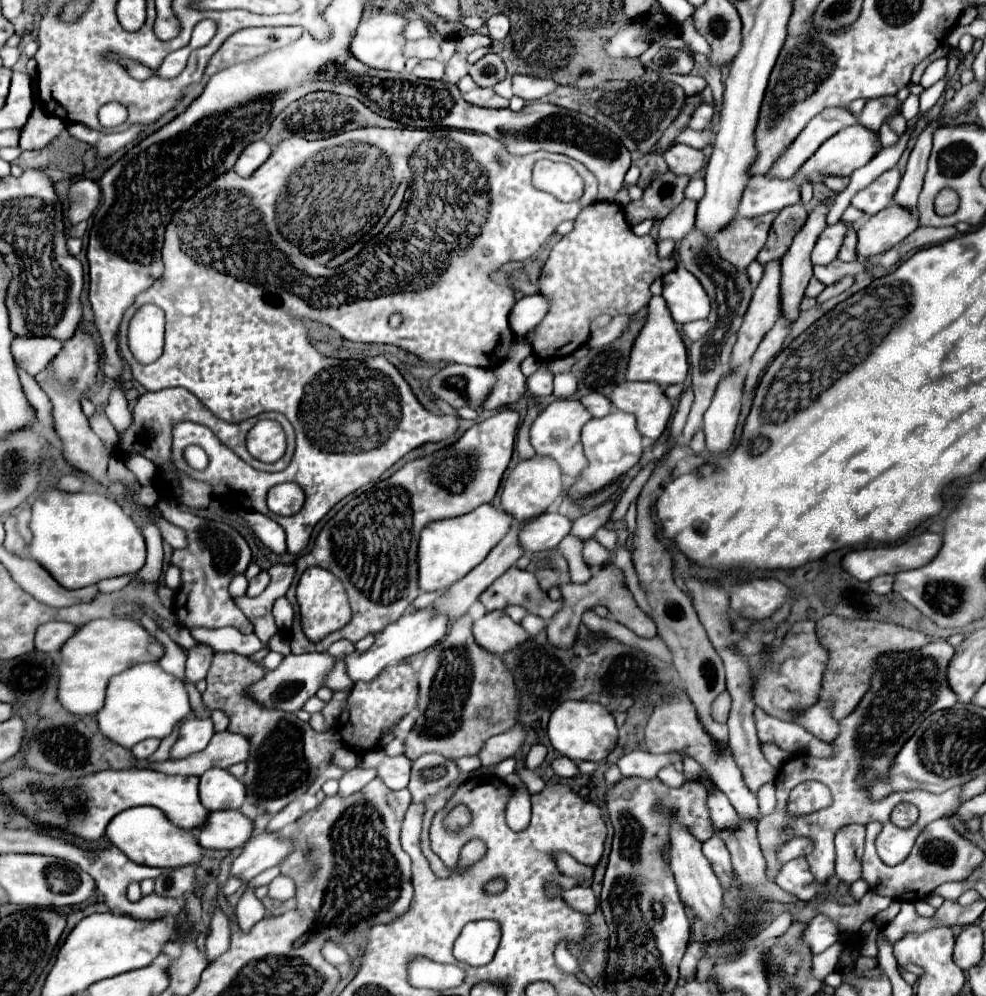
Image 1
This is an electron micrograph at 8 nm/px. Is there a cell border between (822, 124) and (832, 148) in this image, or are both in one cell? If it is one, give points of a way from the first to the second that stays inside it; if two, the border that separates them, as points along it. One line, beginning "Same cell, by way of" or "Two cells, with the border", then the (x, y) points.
Two cells, with the border (799, 175), (801, 167), (807, 162), (807, 159), (812, 157), (827, 139), (836, 135), (845, 127), (858, 124)

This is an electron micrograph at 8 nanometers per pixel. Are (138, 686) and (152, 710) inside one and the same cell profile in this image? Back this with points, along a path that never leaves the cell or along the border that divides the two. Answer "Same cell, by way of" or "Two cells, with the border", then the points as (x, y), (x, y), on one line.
Same cell, by way of (151, 697)

